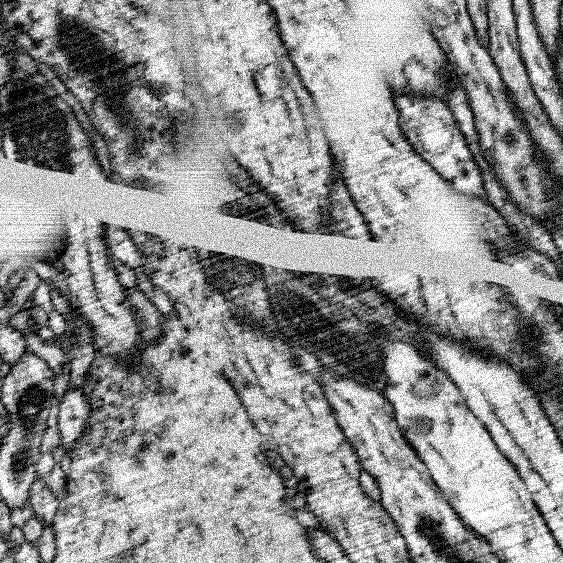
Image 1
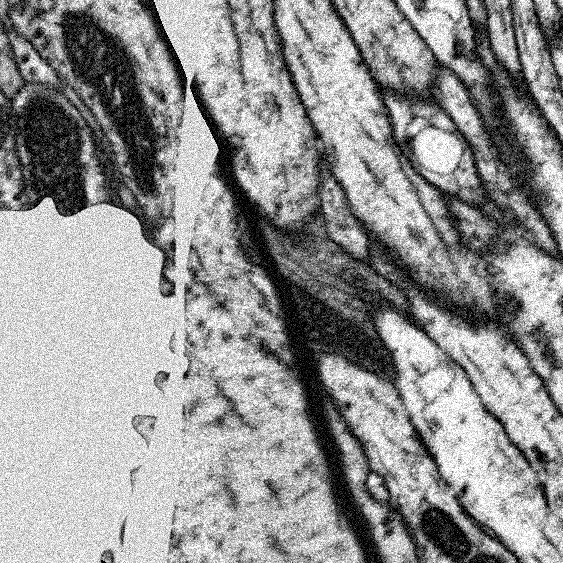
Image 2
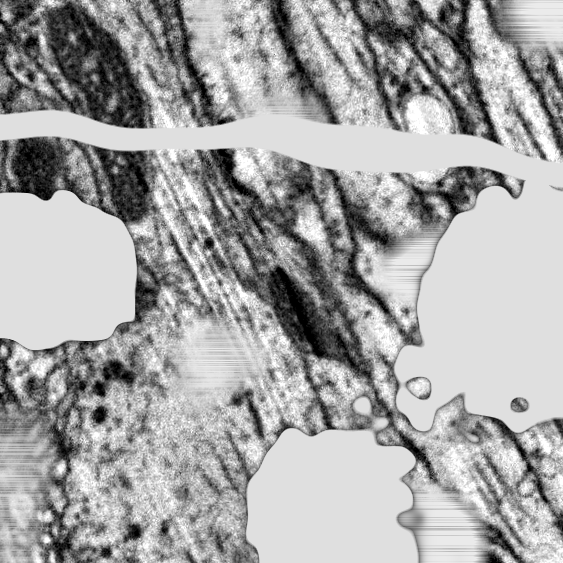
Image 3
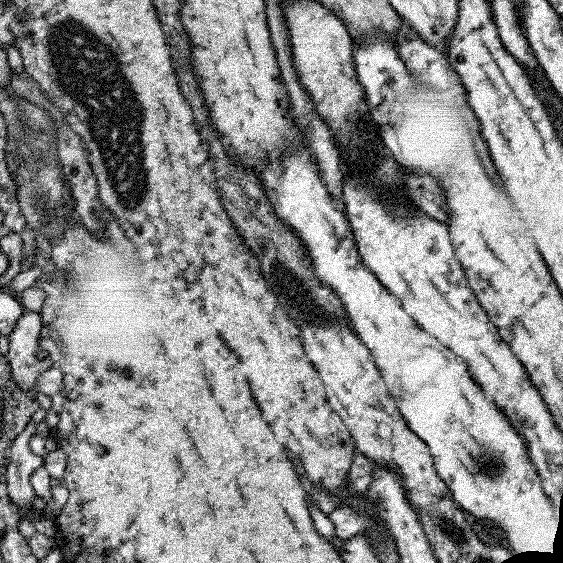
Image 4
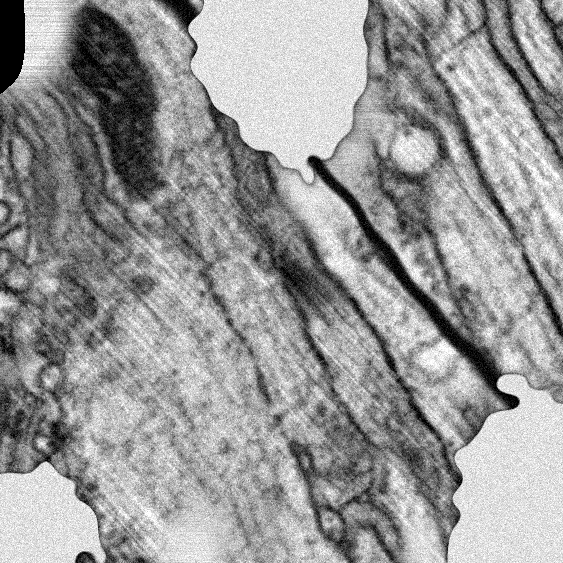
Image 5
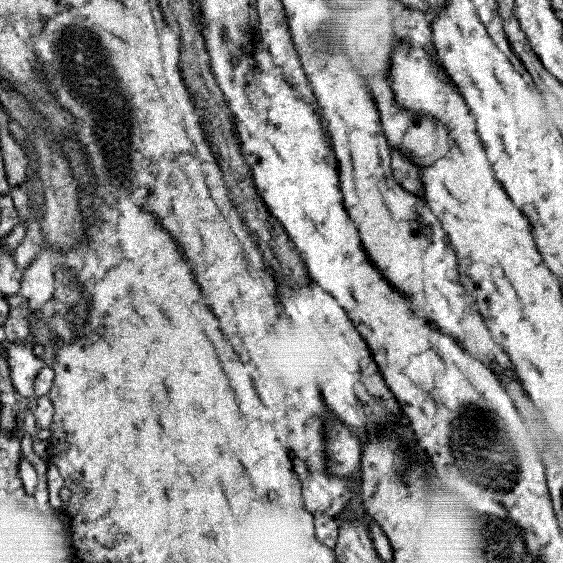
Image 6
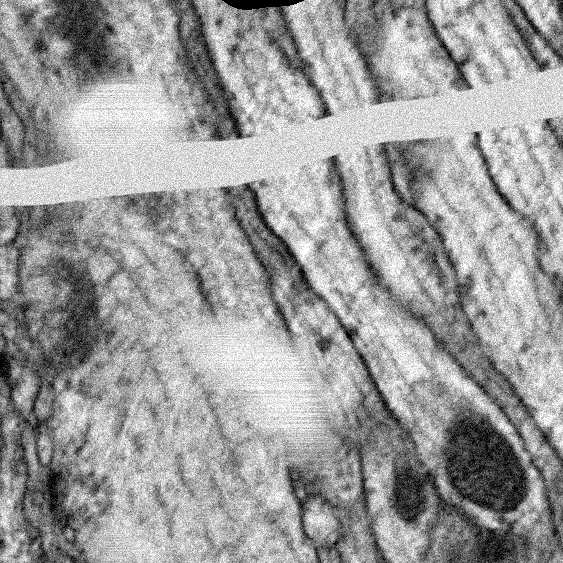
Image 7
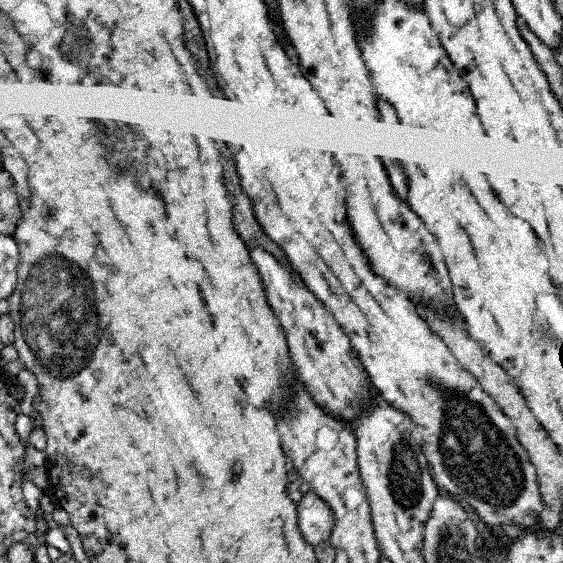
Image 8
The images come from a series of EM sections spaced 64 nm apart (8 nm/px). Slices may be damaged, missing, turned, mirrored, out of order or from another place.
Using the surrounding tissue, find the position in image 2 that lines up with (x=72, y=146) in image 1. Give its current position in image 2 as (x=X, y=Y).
(x=87, y=151)

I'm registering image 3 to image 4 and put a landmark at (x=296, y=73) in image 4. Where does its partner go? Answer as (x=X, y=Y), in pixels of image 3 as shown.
(x=298, y=47)

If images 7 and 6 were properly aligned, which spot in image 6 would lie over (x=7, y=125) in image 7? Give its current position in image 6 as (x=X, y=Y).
(x=10, y=156)

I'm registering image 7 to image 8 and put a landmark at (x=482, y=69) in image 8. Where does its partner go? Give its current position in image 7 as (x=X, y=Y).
(x=478, y=59)

